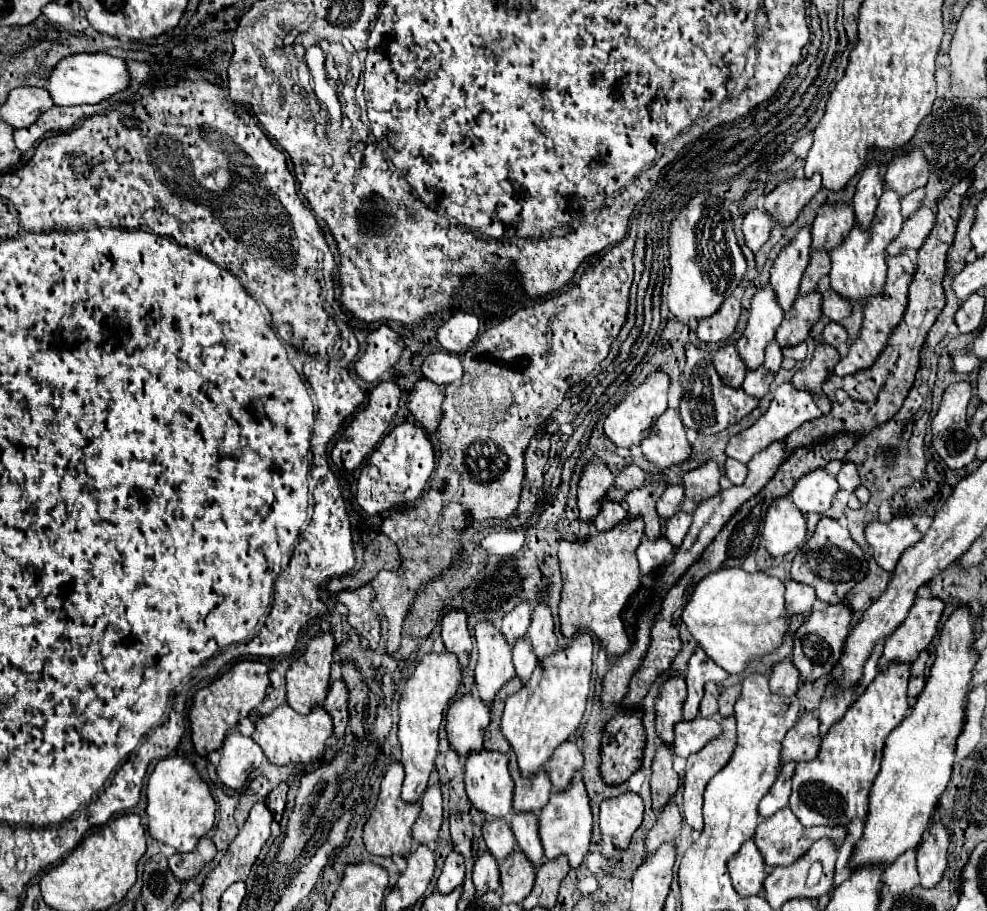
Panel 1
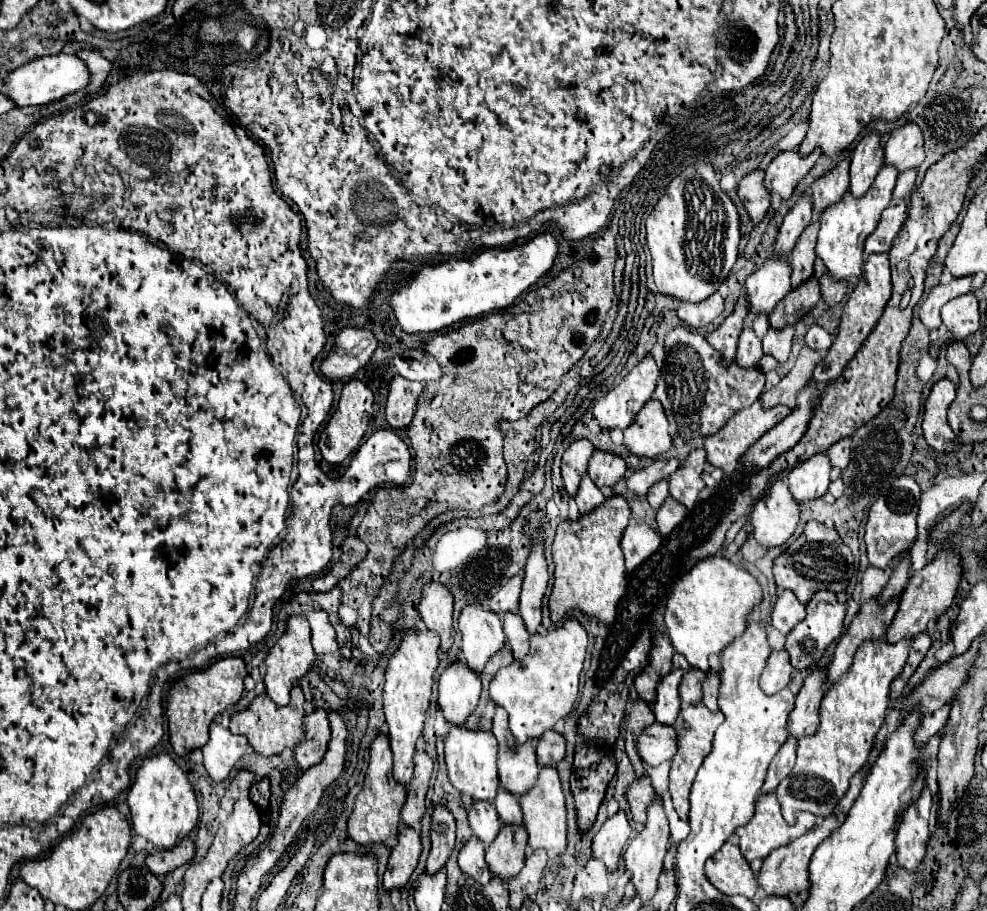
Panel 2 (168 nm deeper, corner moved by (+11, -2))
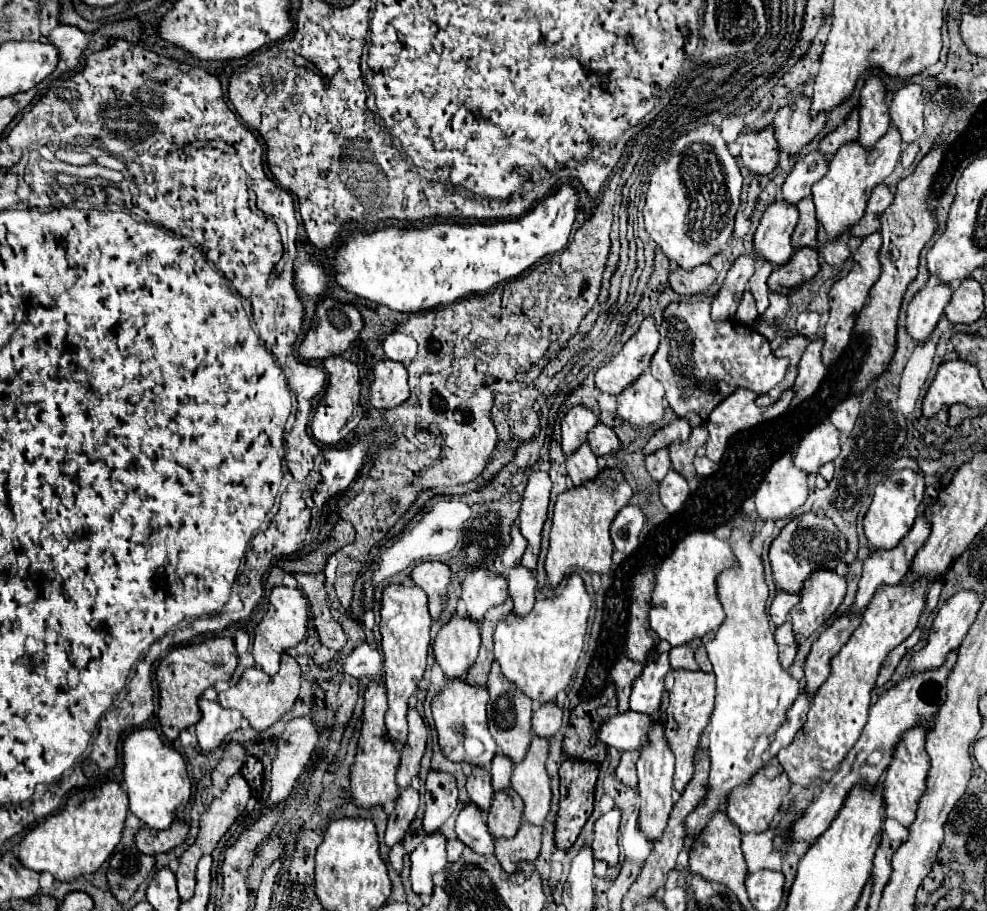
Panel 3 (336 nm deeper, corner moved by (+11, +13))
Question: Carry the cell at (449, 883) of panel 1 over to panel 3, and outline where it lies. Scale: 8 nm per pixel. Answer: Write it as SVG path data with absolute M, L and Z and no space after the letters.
M430 771L426 781L426 811L424 811L424 831L434 835L452 815L458 801L456 779L450 773Z

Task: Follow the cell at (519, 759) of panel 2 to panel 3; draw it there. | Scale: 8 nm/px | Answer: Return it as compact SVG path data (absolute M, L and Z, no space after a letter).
M498 663L492 665L492 673L490 673L490 701L488 701L488 725L490 725L490 733L494 737L494 741L498 743L498 747L504 751L506 757L512 759L512 763L522 761L522 757L526 757L528 747L532 743L532 725L530 725L530 717L532 717L532 701L528 697L522 697L522 693L518 693L518 689L510 687L510 683L506 681L506 677L502 677Z

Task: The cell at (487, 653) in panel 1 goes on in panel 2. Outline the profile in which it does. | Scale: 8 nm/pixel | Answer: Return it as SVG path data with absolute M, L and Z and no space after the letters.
M470 604L462 608L458 628L462 632L462 656L476 672L486 666L490 656L496 654L506 640L502 616L490 612L482 604Z

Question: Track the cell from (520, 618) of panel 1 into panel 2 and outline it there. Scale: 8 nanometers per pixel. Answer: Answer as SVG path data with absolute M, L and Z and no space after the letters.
M522 574L512 576L500 590L490 598L490 610L494 612L518 612L518 598L522 590Z

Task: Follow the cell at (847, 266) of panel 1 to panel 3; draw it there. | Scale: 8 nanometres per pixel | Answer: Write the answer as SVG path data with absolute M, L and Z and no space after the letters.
M890 127L888 133L874 145L872 151L864 151L856 141L850 145L842 145L842 151L834 155L830 161L828 173L812 187L812 199L816 205L816 221L824 227L830 241L836 241L840 235L850 231L866 213L866 203L876 185L880 185L900 161L902 141L898 137L898 129Z

